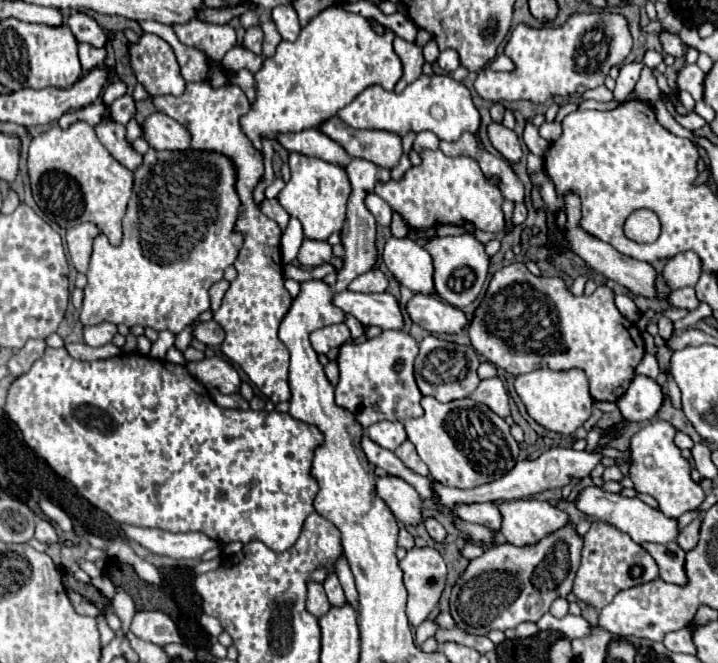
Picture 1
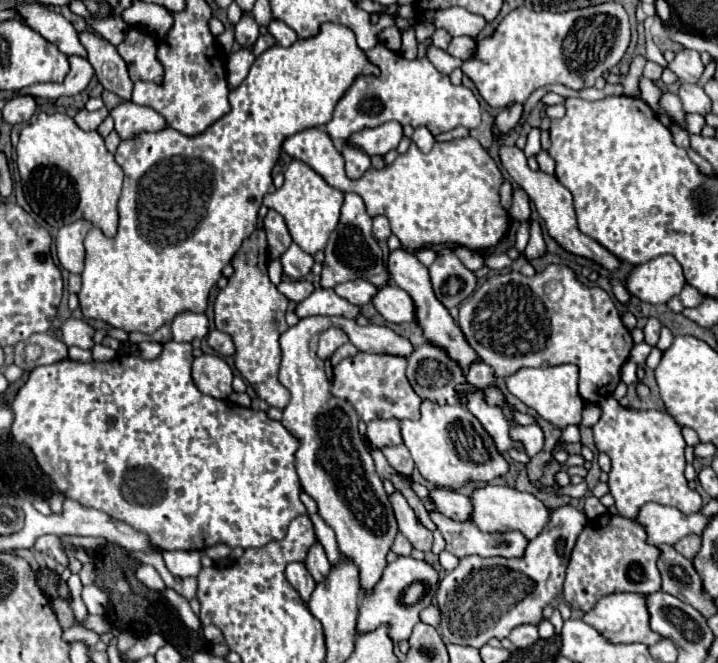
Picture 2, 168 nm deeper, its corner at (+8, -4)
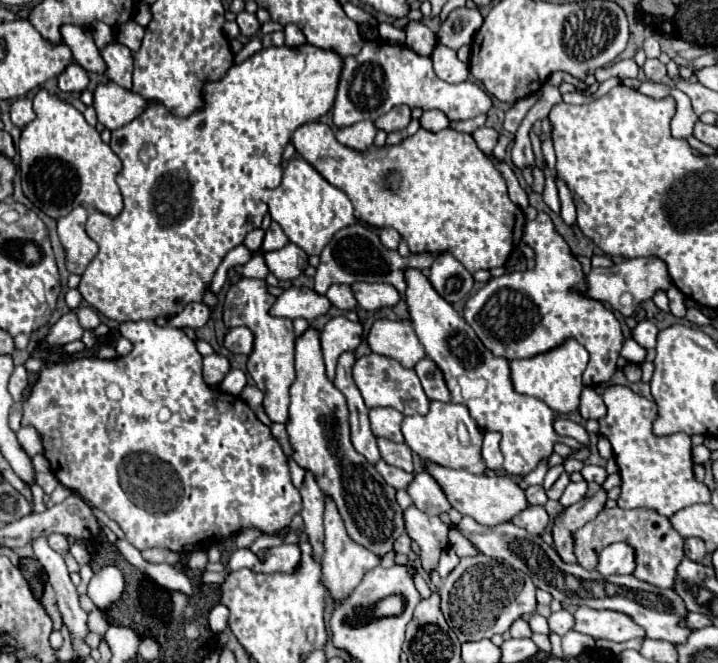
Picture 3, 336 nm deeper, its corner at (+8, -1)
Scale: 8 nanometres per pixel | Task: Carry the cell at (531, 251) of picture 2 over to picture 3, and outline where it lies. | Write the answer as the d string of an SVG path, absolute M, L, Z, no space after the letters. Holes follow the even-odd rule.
M540 211L534 221L526 223L522 241L536 253L534 271L492 277L466 301L464 319L494 355L506 357L508 361L534 357L574 337L590 353L584 385L594 387L608 381L616 371L616 361L624 343L620 321L604 303L584 297L586 285L582 267L546 213Z

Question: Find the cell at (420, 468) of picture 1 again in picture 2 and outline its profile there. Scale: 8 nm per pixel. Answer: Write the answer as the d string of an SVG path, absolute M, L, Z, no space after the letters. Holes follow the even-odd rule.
M400 444L400 446L390 446L390 448L382 448L382 454L386 456L388 464L390 464L394 470L398 470L398 472L402 472L402 474L406 474L406 476L412 474L412 470L414 470L414 460L412 460L412 456L410 456L410 452L408 452L408 448L406 448L404 444Z

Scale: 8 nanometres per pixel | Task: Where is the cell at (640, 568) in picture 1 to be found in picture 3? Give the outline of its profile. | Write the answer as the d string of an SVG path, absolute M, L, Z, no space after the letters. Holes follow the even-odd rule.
M604 509L596 519L574 533L574 553L578 557L578 563L584 569L596 569L598 551L616 541L626 541L636 549L638 567L634 571L634 577L662 589L674 587L676 569L684 559L684 539L676 533L668 517L656 513L654 509Z

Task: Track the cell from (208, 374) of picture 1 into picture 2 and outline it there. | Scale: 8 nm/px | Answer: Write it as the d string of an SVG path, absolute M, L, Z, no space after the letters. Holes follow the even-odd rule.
M202 354L192 362L192 380L200 392L228 400L232 394L232 370L230 366L216 354Z

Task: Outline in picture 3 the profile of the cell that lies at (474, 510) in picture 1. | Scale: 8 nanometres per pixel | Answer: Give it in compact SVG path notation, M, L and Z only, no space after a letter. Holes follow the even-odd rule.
M424 471L414 473L414 479L406 491L412 497L414 505L420 511L424 511L426 515L440 515L440 513L452 509L444 491L440 489L440 485Z

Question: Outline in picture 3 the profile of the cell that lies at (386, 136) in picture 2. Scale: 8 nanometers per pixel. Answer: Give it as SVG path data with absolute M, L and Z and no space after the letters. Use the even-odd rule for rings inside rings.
M398 105L398 107L392 107L384 117L378 117L376 127L384 129L386 133L400 131L410 123L410 119L412 119L412 115L410 115L408 105Z

